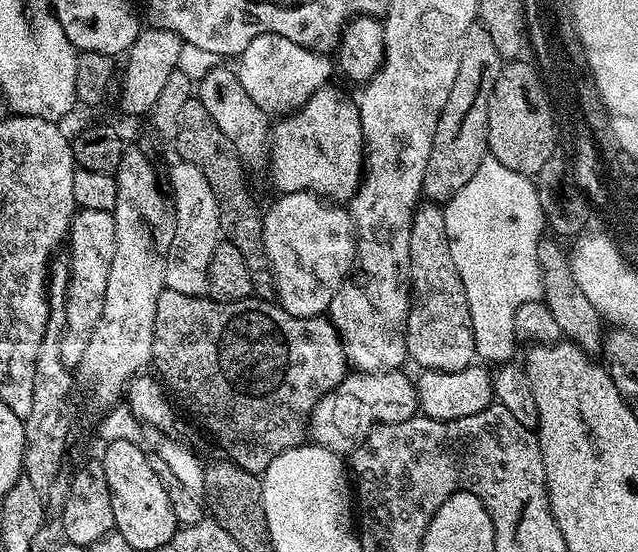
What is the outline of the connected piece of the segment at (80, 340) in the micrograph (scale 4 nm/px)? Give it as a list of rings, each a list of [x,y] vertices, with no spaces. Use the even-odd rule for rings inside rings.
[[[78,209],[69,226],[68,246],[69,286],[65,289],[65,331],[59,340],[59,356],[63,356],[65,366],[76,368],[84,349],[87,348],[87,340],[91,340],[91,332],[95,332],[95,324],[99,324],[103,296],[107,296],[107,272],[111,272],[111,256],[115,256],[115,220],[112,213]]]

